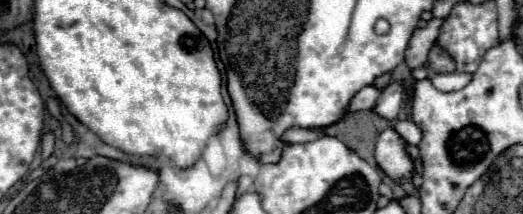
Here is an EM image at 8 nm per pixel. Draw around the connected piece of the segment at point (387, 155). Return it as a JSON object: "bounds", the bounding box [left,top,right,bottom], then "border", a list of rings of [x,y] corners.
{"bounds":[376,129,412,179],"border":[[[386,129],[378,135],[376,141],[376,163],[380,165],[380,169],[392,177],[392,179],[400,179],[400,177],[410,177],[412,175],[412,161],[404,151],[406,143],[404,139],[394,131],[394,129]]]}

